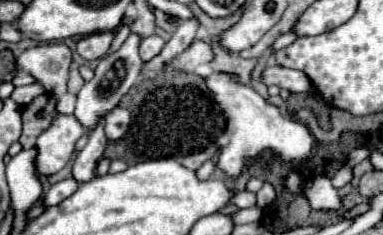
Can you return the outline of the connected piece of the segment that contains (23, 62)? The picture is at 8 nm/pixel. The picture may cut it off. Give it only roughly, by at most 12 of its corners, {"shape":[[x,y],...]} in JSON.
{"shape":[[64,43],[32,47],[16,65],[52,97],[66,95],[72,51]]}

